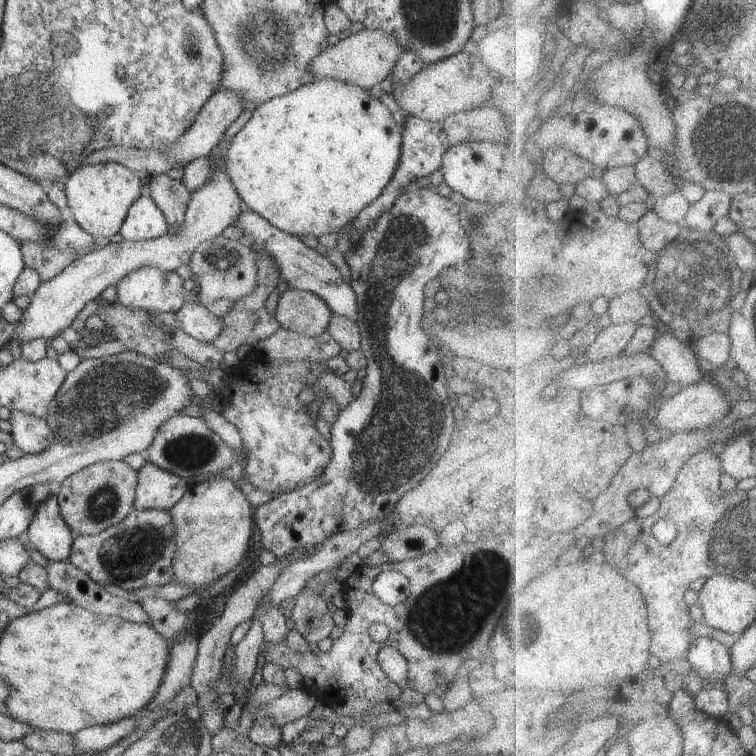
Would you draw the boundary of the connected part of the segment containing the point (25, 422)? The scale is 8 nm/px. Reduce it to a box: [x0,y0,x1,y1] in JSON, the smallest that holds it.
[9,411,54,455]

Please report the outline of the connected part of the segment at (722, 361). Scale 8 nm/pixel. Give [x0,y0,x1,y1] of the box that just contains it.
[692,331,733,367]

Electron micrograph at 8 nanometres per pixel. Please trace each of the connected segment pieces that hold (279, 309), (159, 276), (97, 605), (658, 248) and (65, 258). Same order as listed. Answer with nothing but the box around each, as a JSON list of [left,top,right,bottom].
[[273,288,332,337],[117,266,189,313],[45,560,149,625],[638,209,684,253],[20,243,78,283]]

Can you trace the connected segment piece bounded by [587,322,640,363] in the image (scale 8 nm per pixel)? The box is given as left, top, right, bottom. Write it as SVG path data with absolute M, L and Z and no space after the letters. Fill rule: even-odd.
M637 322L612 324L606 327L592 346L587 350L588 361L599 363L627 351L640 326Z

